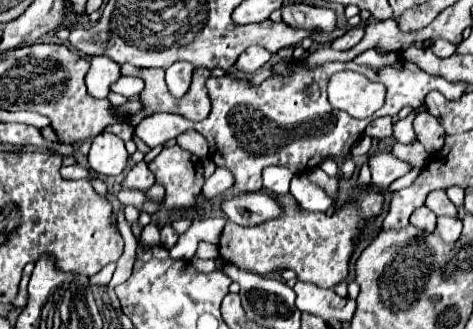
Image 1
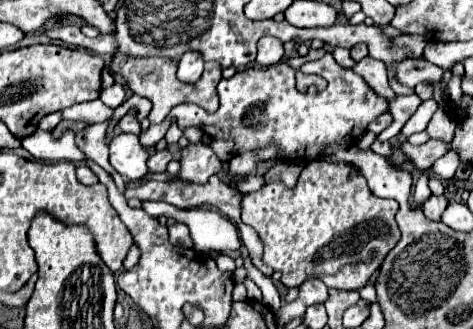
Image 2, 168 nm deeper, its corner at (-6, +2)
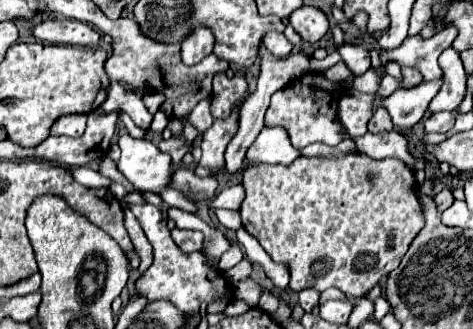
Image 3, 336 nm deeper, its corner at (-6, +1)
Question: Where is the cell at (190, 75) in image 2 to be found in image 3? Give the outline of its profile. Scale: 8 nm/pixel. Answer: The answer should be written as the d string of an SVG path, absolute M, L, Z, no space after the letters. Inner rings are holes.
M200 26L200 28L192 30L192 34L188 34L188 38L184 38L184 42L182 42L182 62L186 66L194 66L204 56L208 56L212 52L212 48L214 48L212 30L208 30L206 26Z

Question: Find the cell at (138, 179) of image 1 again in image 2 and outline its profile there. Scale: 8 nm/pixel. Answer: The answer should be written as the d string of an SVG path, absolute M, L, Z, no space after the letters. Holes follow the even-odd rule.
M168 149L154 153L154 155L148 159L148 171L150 171L150 173L164 173L170 159L172 159L172 155L170 155Z

